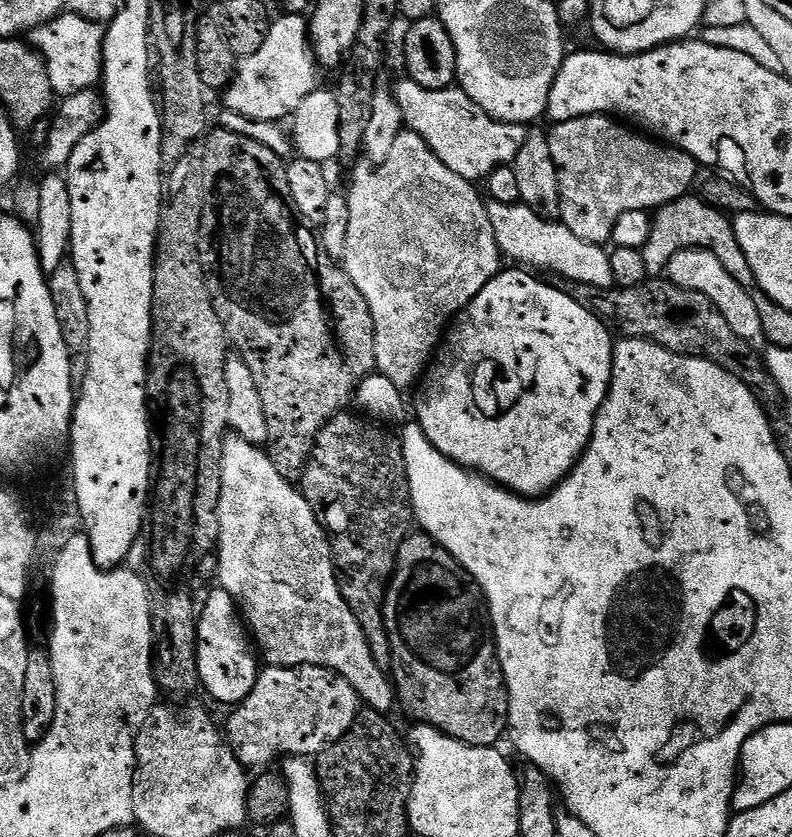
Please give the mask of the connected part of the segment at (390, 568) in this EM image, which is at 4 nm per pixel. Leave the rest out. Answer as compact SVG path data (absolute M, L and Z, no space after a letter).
M341 414L326 422L324 429L316 435L316 444L299 477L298 488L314 510L316 521L324 528L332 546L336 571L346 581L343 585L344 596L360 618L360 624L368 636L370 654L374 654L374 662L378 662L380 668L388 670L392 667L392 643L388 628L384 625L384 602L388 599L392 577L396 575L398 550L414 528L410 482L399 439L388 433L391 431L359 415L348 415Z

